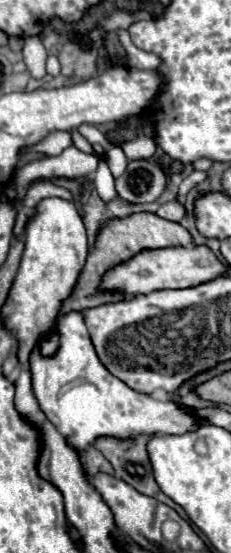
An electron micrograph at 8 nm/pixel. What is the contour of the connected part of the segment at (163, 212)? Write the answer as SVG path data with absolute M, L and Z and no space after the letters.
M171 200L171 202L161 204L159 210L157 210L157 214L163 216L163 218L167 218L167 220L181 222L181 218L185 216L185 206L181 202L177 202L177 200Z

